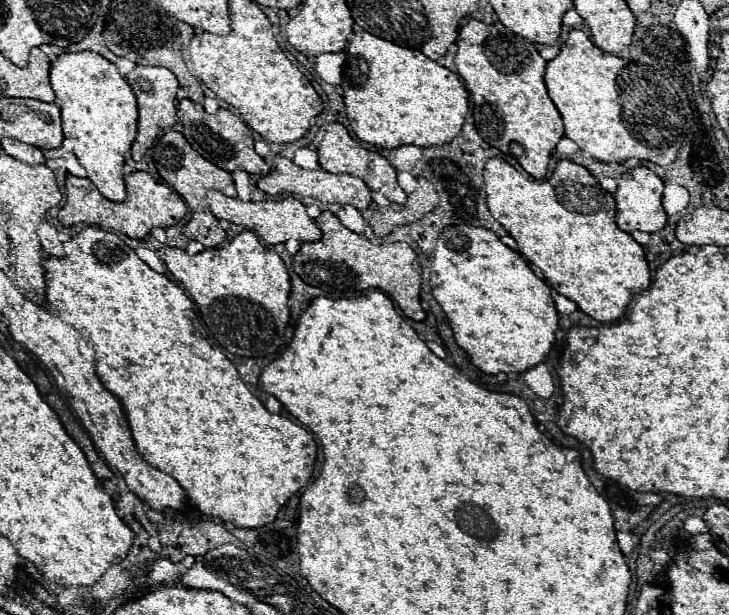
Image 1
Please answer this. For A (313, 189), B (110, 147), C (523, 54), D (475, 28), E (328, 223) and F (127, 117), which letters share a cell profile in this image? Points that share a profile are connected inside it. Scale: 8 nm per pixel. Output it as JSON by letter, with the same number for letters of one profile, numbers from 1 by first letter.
{"A":1,"B":2,"C":3,"D":3,"E":4,"F":2}

